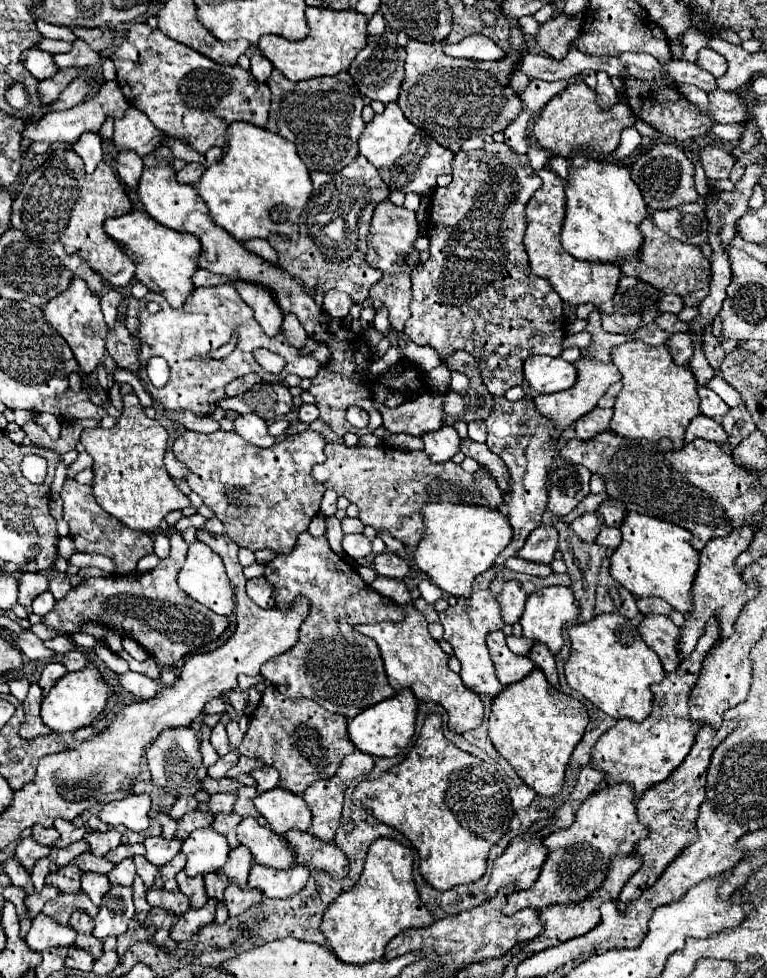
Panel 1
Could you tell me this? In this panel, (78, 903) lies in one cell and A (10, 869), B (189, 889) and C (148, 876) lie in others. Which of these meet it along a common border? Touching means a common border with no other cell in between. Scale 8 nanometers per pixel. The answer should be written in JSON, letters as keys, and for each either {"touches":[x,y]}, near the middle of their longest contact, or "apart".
{"A":"apart","B":"apart","C":"apart"}

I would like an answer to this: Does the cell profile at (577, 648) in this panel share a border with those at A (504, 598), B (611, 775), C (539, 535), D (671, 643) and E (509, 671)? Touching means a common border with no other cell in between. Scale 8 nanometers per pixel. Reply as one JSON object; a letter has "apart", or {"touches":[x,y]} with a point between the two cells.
{"A":"apart","B":{"touches":[652,703]},"C":"apart","D":{"touches":[652,650]},"E":"apart"}

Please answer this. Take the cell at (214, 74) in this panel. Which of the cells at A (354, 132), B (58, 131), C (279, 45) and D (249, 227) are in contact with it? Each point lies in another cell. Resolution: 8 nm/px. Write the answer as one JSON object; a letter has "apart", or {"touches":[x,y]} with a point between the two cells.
{"A":{"touches":[269,103]},"B":{"touches":[122,92]},"C":"apart","D":{"touches":[245,122]}}

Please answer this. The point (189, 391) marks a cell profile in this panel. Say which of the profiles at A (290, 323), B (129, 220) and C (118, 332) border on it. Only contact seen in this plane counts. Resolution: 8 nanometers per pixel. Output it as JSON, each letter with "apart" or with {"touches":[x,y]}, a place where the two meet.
{"A":{"touches":[287,341]},"B":{"touches":[168,300]},"C":{"touches":[138,353]}}

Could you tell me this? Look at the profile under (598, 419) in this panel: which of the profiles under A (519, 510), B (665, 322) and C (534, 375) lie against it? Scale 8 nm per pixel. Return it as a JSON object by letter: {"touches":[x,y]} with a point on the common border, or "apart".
{"A":"apart","B":"apart","C":"apart"}

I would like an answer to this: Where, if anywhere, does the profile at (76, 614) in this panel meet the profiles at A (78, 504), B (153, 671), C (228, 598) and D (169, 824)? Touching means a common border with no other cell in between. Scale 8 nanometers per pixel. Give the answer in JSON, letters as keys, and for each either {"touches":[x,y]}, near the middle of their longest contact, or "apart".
{"A":{"touches":[125,573]},"B":{"touches":[155,660]},"C":{"touches":[190,595]},"D":"apart"}

